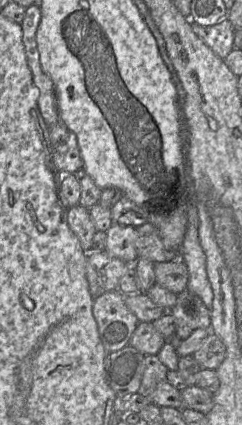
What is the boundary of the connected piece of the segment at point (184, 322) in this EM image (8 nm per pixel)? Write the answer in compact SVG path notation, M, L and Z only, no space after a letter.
M187 288L177 294L175 305L168 311L174 317L176 330L169 340L176 346L197 328L210 329L210 309L202 299Z

